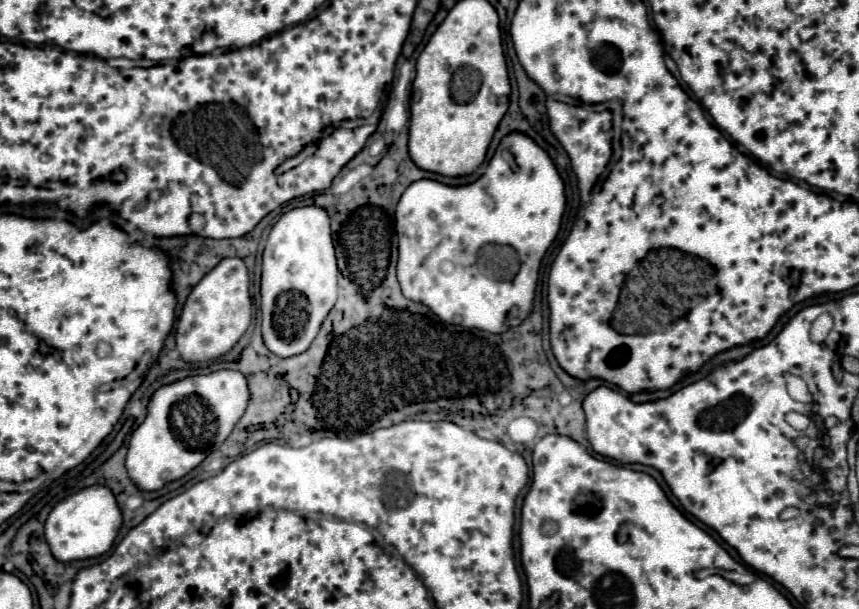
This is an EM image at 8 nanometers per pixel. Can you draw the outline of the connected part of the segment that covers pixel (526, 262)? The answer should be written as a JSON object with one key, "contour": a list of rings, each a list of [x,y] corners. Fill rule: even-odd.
{"contour":[[[513,132],[501,140],[501,146],[493,160],[489,162],[485,174],[473,184],[453,188],[437,180],[413,182],[403,192],[395,212],[395,228],[399,236],[397,278],[403,294],[409,300],[427,306],[435,316],[439,316],[447,324],[479,328],[491,334],[501,334],[513,326],[519,326],[533,306],[539,264],[559,232],[563,210],[565,210],[563,180],[559,178],[547,152],[521,132]],[[487,242],[505,242],[509,244],[509,250],[505,250],[505,246],[501,244]],[[481,246],[483,270],[479,266],[479,258],[475,264],[475,252],[479,252]],[[505,254],[509,254],[509,278],[505,278],[505,272],[495,272],[505,270]]]}

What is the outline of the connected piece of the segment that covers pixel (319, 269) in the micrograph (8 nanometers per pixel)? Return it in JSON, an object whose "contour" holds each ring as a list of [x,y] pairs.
{"contour":[[[317,206],[285,212],[269,232],[261,270],[263,342],[279,358],[303,354],[337,300],[339,270],[327,212]]]}

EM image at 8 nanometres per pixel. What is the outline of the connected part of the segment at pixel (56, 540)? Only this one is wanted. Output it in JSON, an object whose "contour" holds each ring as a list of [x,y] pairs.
{"contour":[[[89,486],[63,502],[59,502],[45,520],[47,544],[57,560],[87,560],[105,554],[121,528],[121,512],[117,508],[115,496],[107,486]]]}

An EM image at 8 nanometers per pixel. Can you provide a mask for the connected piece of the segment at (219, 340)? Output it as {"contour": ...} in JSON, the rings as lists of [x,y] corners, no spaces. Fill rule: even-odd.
{"contour":[[[225,258],[193,288],[177,322],[177,350],[185,362],[225,356],[251,324],[249,272],[240,258]]]}

